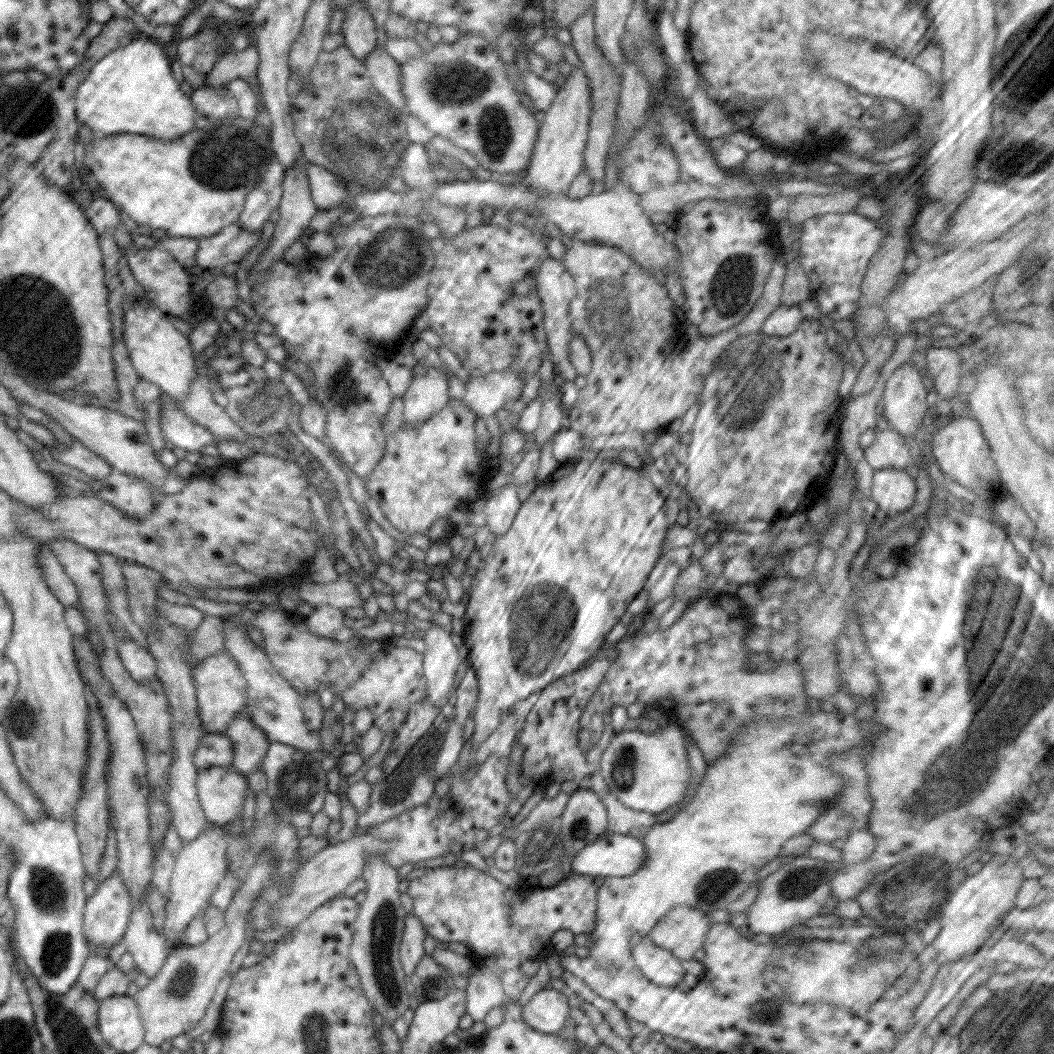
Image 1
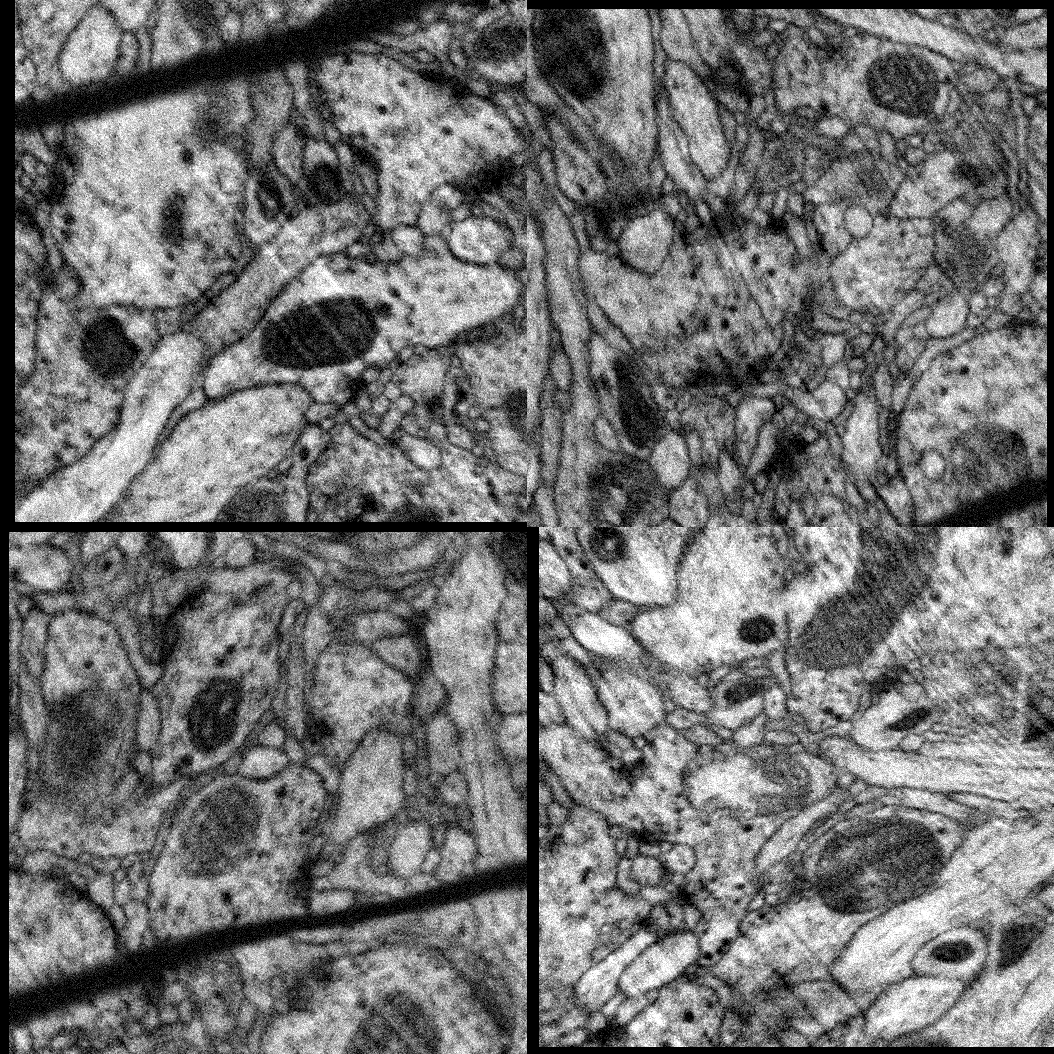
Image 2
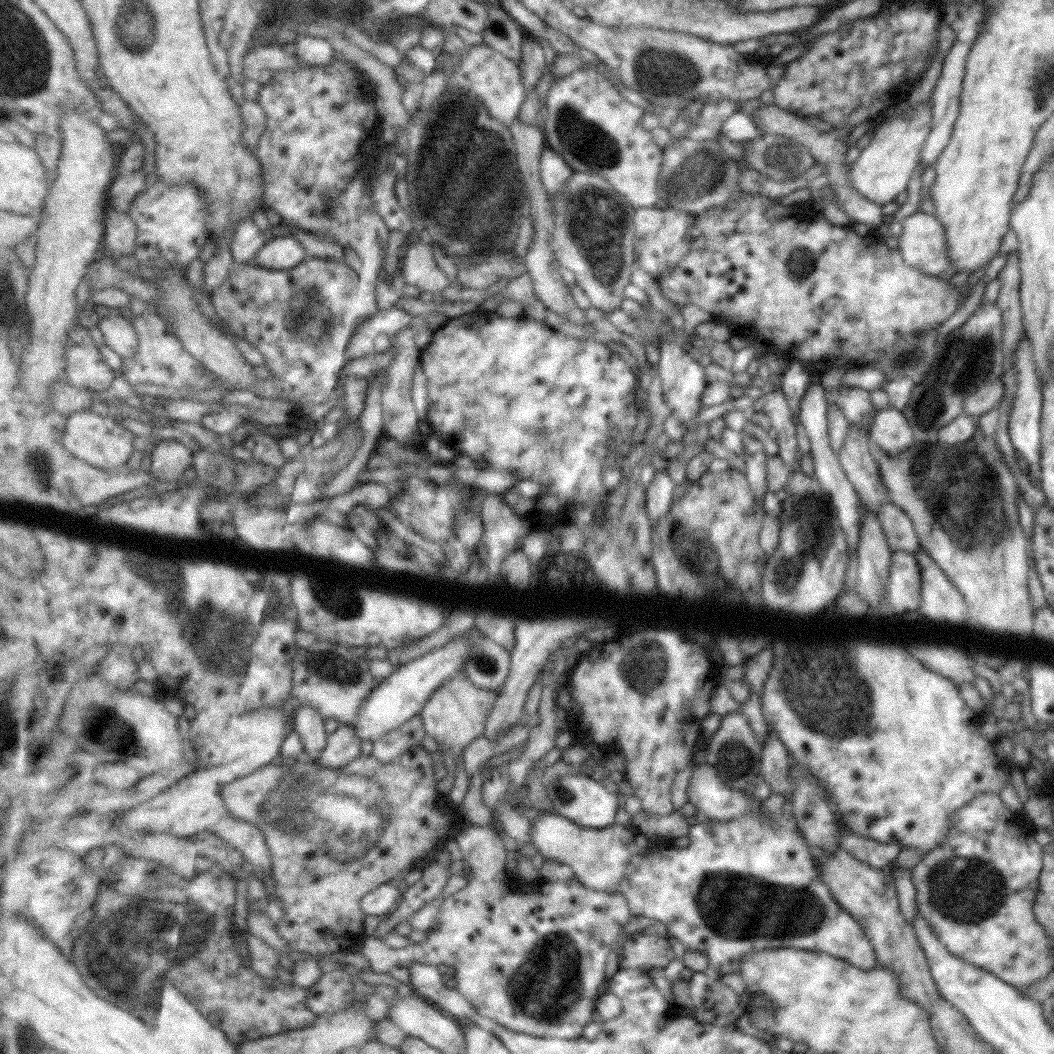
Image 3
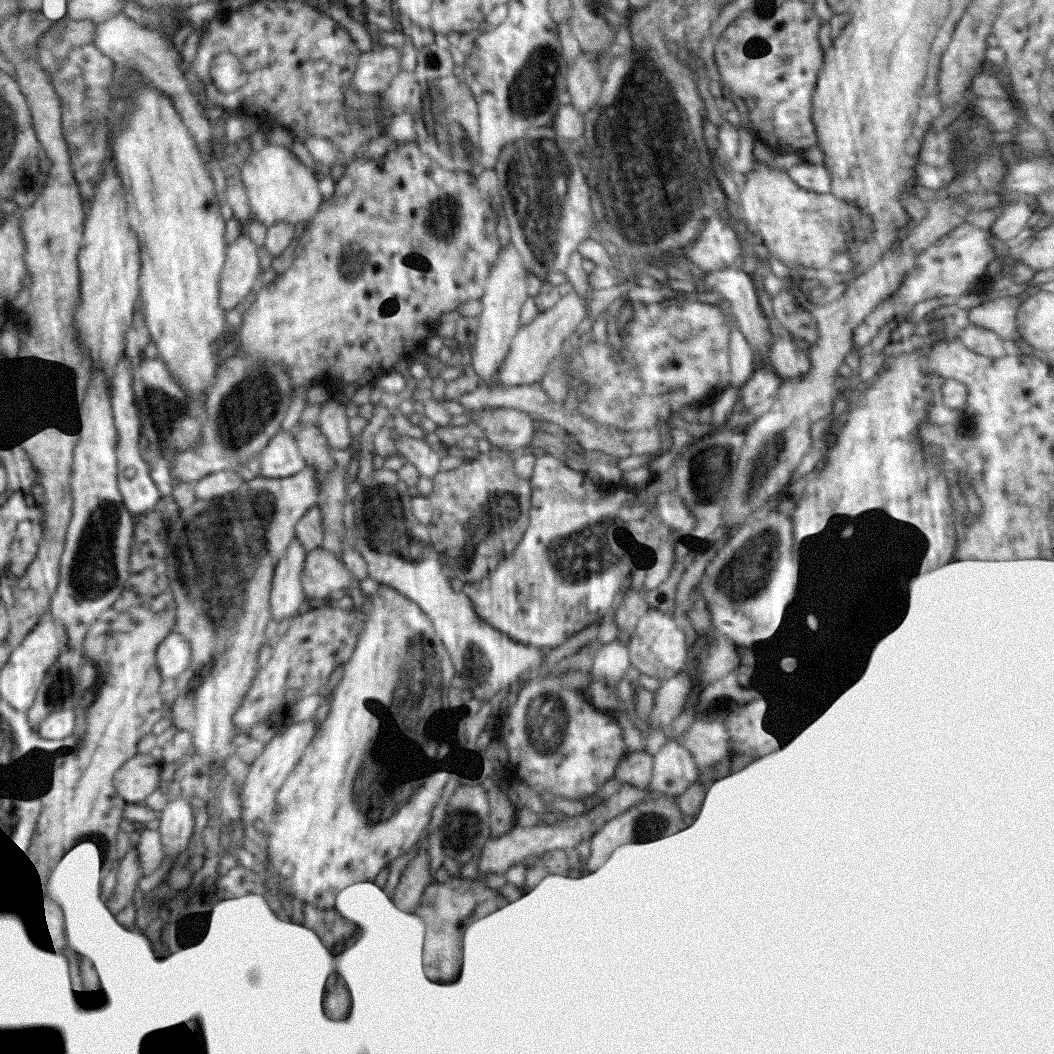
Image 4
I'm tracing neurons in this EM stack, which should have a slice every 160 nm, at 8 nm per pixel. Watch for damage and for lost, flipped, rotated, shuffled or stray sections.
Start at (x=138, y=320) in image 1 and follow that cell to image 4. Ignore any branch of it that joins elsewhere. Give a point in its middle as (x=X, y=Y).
(x=277, y=186)

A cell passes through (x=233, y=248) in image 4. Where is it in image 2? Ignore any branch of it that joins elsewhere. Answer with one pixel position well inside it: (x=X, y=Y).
(x=646, y=245)

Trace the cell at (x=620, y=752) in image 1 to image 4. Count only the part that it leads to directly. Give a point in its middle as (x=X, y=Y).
(x=748, y=580)

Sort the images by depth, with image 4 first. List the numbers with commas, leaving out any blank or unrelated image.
4, 3, 2, 1

